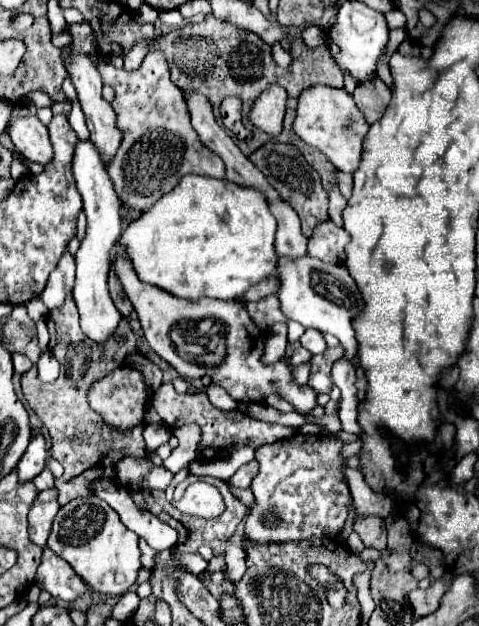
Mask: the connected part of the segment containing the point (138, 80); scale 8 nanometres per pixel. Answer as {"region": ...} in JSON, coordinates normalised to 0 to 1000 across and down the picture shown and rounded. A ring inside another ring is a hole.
{"region":[[[334,80],[305,86],[292,109],[280,115],[246,112],[217,93],[205,96],[205,112],[213,118],[213,131],[238,144],[234,173],[242,179],[242,201],[255,211],[255,227],[242,243],[242,256],[225,262],[225,278],[242,313],[263,332],[284,332],[292,339],[309,335],[388,278],[418,278],[455,288],[468,284],[468,259],[434,236],[422,240],[422,227],[397,198],[384,150],[355,128],[355,109]],[[273,236],[276,272],[263,265]]]}

